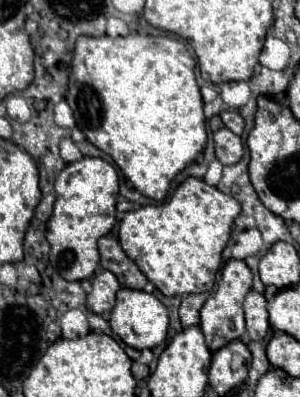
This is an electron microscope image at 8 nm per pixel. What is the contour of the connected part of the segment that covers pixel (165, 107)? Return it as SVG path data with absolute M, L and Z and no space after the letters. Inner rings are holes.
M82 36L74 46L66 102L74 112L76 126L96 148L114 158L138 192L154 200L166 196L172 178L196 160L208 140L194 68L196 62L186 44L168 36Z

